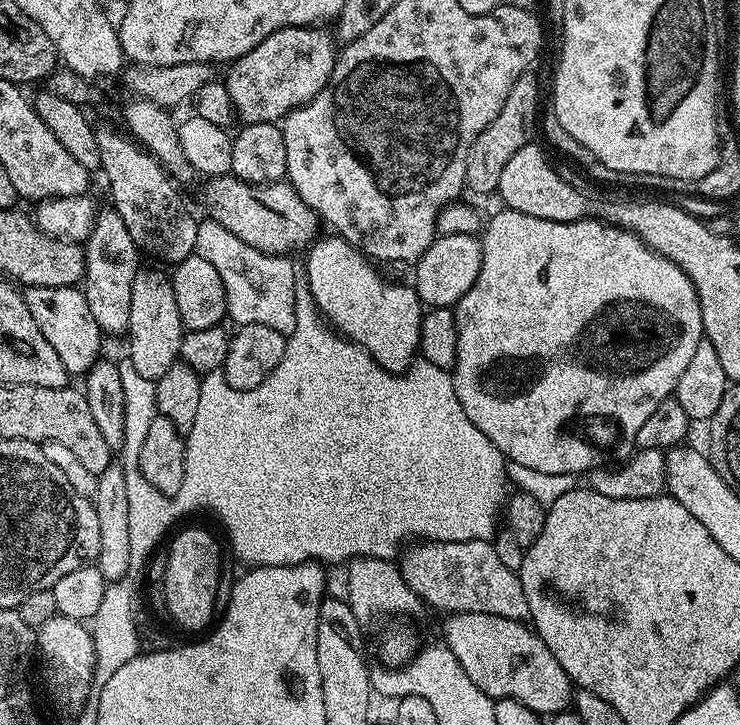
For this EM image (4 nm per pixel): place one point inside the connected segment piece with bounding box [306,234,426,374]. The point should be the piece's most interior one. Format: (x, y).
(385, 319)

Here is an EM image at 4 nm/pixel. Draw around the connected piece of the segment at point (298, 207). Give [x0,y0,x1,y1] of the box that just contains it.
[204,175,317,256]

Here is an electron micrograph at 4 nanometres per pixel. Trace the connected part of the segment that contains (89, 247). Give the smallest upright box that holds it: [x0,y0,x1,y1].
[82,206,142,337]

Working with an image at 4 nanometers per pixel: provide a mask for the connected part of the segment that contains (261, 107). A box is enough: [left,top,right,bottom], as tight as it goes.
[226,27,338,125]

